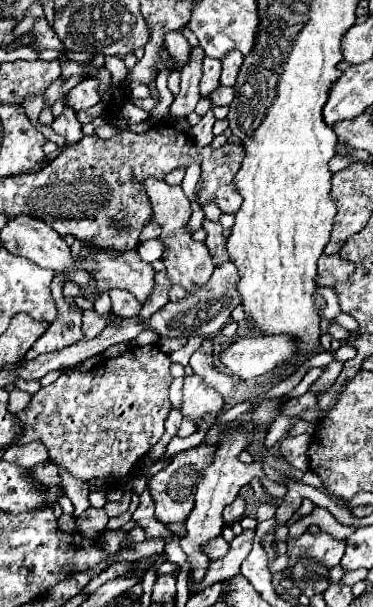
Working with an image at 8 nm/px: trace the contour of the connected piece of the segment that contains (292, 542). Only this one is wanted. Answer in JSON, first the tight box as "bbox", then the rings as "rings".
{"bbox":[285,532,345,572],"rings":[[[303,532],[299,538],[287,536],[287,556],[289,564],[285,572],[293,572],[293,566],[299,560],[315,560],[317,564],[323,564],[325,568],[333,568],[339,564],[345,552],[345,540],[337,540],[327,532]]]}

